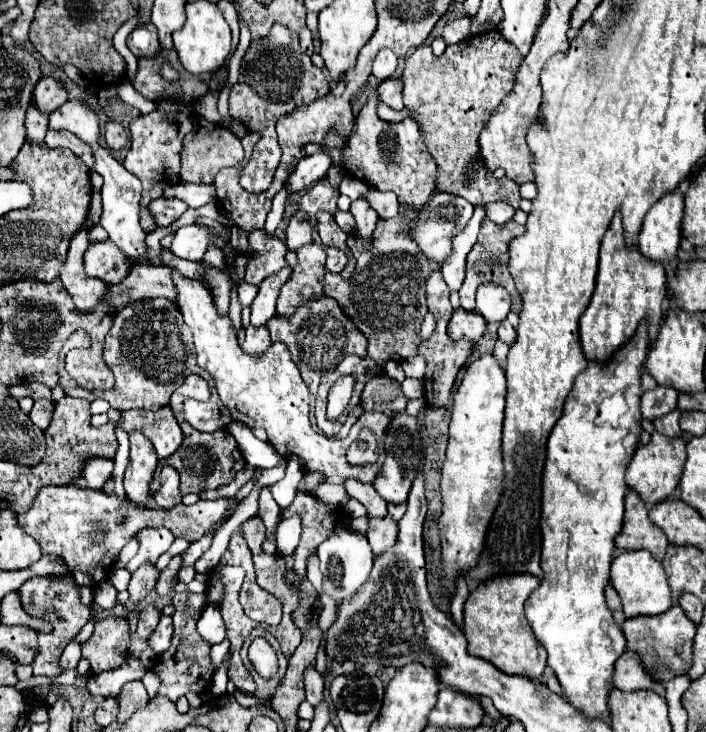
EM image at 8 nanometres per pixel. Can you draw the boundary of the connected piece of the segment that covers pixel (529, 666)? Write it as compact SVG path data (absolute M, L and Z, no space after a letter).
M528 573L494 577L478 585L464 603L464 635L468 653L486 659L508 675L538 679L546 667L546 649L536 641L532 627L524 617L524 601L540 585L540 579Z

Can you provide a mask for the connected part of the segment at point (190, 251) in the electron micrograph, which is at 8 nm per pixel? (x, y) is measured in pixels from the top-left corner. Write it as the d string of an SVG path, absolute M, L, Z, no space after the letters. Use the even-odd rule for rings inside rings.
M186 225L180 227L176 231L174 243L170 245L172 253L180 259L188 259L188 261L202 261L204 253L210 247L210 239L214 237L214 245L224 251L224 245L228 245L224 235L218 235L214 229L210 227L198 227L198 225Z

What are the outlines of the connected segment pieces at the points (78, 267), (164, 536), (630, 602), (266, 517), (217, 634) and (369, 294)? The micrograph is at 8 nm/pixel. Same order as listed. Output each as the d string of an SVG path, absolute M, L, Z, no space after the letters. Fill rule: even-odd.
M86 227L86 229L80 229L72 237L66 263L60 269L60 279L66 287L66 291L72 295L78 309L94 307L96 303L100 303L104 299L104 293L106 293L104 281L92 279L84 273L82 247L88 247L88 245L90 245L90 239L88 239L88 227Z
M146 527L146 529L142 529L142 531L136 533L136 539L140 543L140 549L134 555L134 559L126 565L126 569L130 573L134 573L140 565L144 565L148 561L156 563L158 557L162 553L166 553L170 549L170 545L174 543L172 531L168 531L164 527Z
M624 551L610 565L610 583L622 599L622 609L626 617L636 615L660 615L670 609L670 589L664 567L648 551Z
M264 487L260 491L260 509L258 509L258 515L260 519L264 521L266 525L266 537L268 539L274 539L274 531L276 531L276 525L278 525L278 513L280 513L280 507L276 505L272 493L268 487Z
M206 605L204 613L202 613L202 619L198 621L198 633L210 641L212 645L216 643L222 643L224 637L226 637L226 627L224 627L224 621L220 617L220 611L216 605Z
M400 217L392 219L380 219L376 223L376 229L372 233L370 249L362 245L360 233L350 233L350 251L356 257L356 269L350 279L342 279L338 273L326 273L324 277L324 295L338 301L342 311L352 319L352 323L362 331L362 335L368 339L370 349L368 357L360 358L357 355L346 355L338 364L334 373L322 375L322 383L319 385L316 403L315 417L317 426L328 436L339 432L347 415L342 414L336 420L326 417L326 399L328 387L334 383L340 375L356 375L356 391L352 397L352 403L344 412L352 413L352 409L360 403L360 393L368 379L384 375L384 367L388 361L402 363L408 357L416 355L416 349L422 341L420 337L420 325L424 321L424 315L428 313L426 307L426 279L432 271L438 269L434 261L428 261L424 253L420 253L420 247L416 241L412 241L410 233L404 233L404 221Z

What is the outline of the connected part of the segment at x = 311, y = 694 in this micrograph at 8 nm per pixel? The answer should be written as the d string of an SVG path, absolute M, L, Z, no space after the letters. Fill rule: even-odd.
M312 667L304 673L304 683L306 683L306 701L316 707L322 701L322 691L324 691L324 677L318 675L318 671Z

